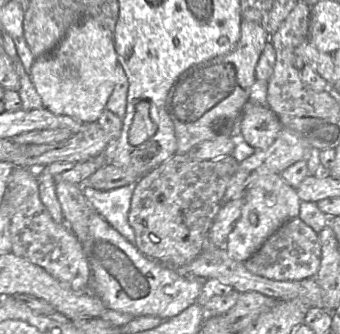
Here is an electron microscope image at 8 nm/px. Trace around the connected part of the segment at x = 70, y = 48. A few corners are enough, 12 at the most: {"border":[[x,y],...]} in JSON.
{"border":[[93,18],[35,58],[42,108],[96,123],[120,66]]}

